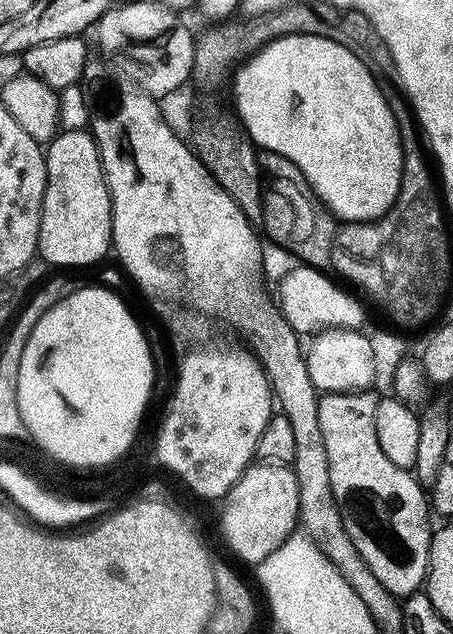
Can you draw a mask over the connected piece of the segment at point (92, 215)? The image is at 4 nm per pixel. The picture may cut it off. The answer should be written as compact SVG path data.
M87 122L82 126L64 128L59 139L44 153L46 162L46 190L42 198L42 218L40 219L39 259L45 265L57 264L57 269L72 270L79 264L96 264L112 247L111 236L111 196L104 180L102 162L94 129Z

